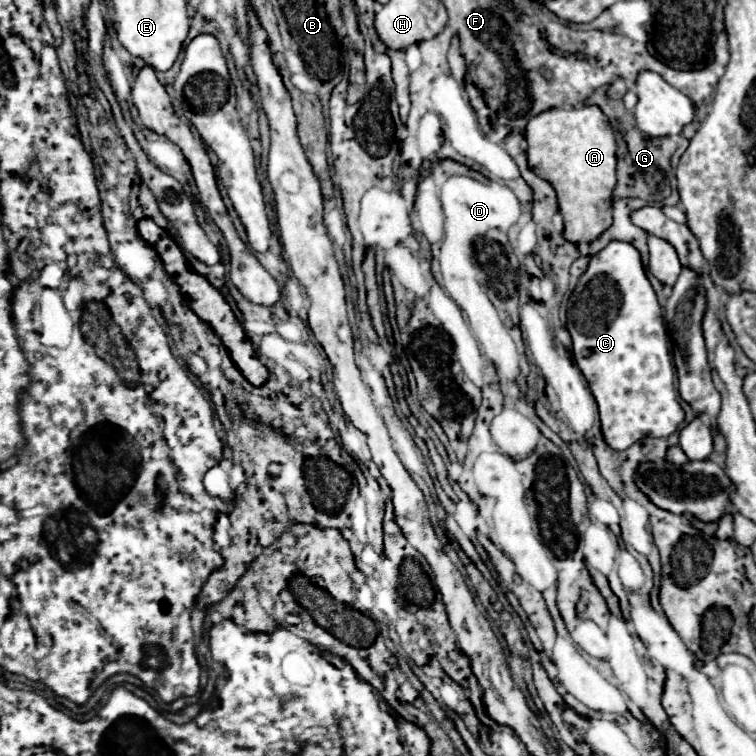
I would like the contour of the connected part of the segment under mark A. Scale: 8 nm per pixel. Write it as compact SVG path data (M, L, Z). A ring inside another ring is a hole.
M597 106L585 108L551 108L531 118L525 128L527 162L529 168L543 180L547 180L557 192L559 214L563 216L563 238L579 244L597 240L611 226L611 192L615 188L615 134L607 116Z

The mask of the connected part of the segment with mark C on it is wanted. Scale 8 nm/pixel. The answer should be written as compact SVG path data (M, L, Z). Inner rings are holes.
M611 242L591 258L587 272L581 276L569 298L567 330L573 338L573 358L585 374L589 388L599 404L601 434L607 446L613 450L625 450L637 440L647 436L669 436L679 428L683 422L683 408L679 406L674 386L675 367L663 324L663 312L655 290L647 280L641 256L635 252L635 248L631 248L631 244Z

